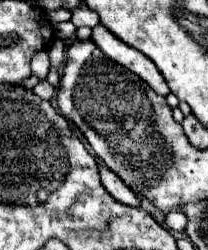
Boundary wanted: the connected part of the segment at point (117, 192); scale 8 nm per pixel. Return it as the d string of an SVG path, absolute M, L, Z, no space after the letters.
M100 168L100 178L102 178L104 188L108 190L108 194L110 194L114 200L118 200L118 202L124 204L124 206L134 206L134 208L140 206L138 196L136 196L112 170Z

